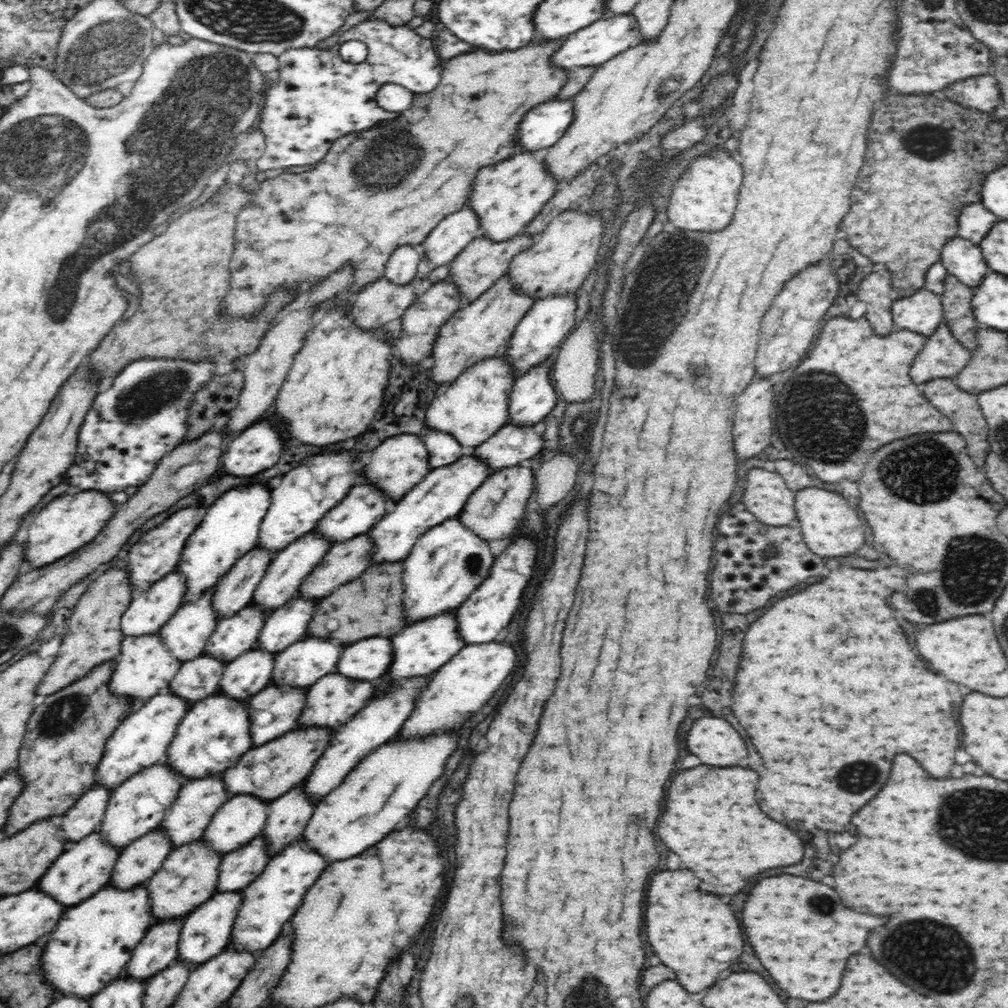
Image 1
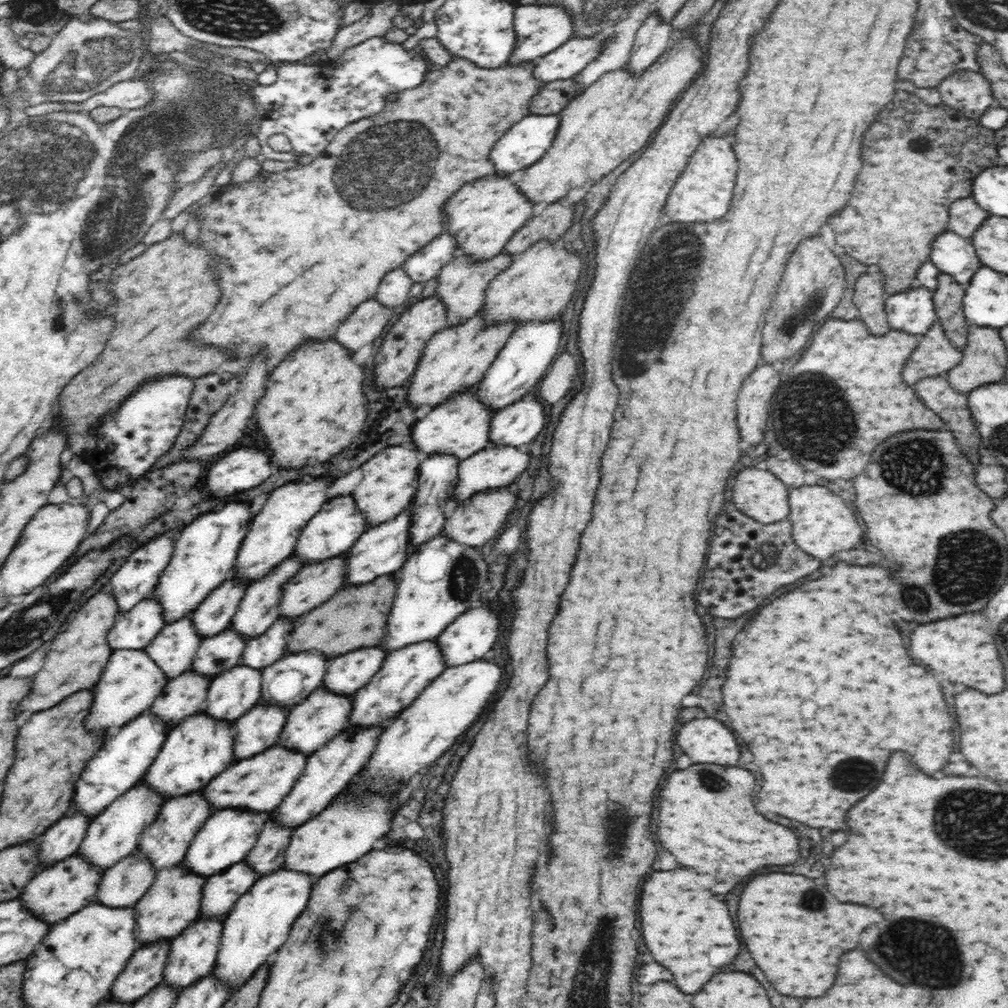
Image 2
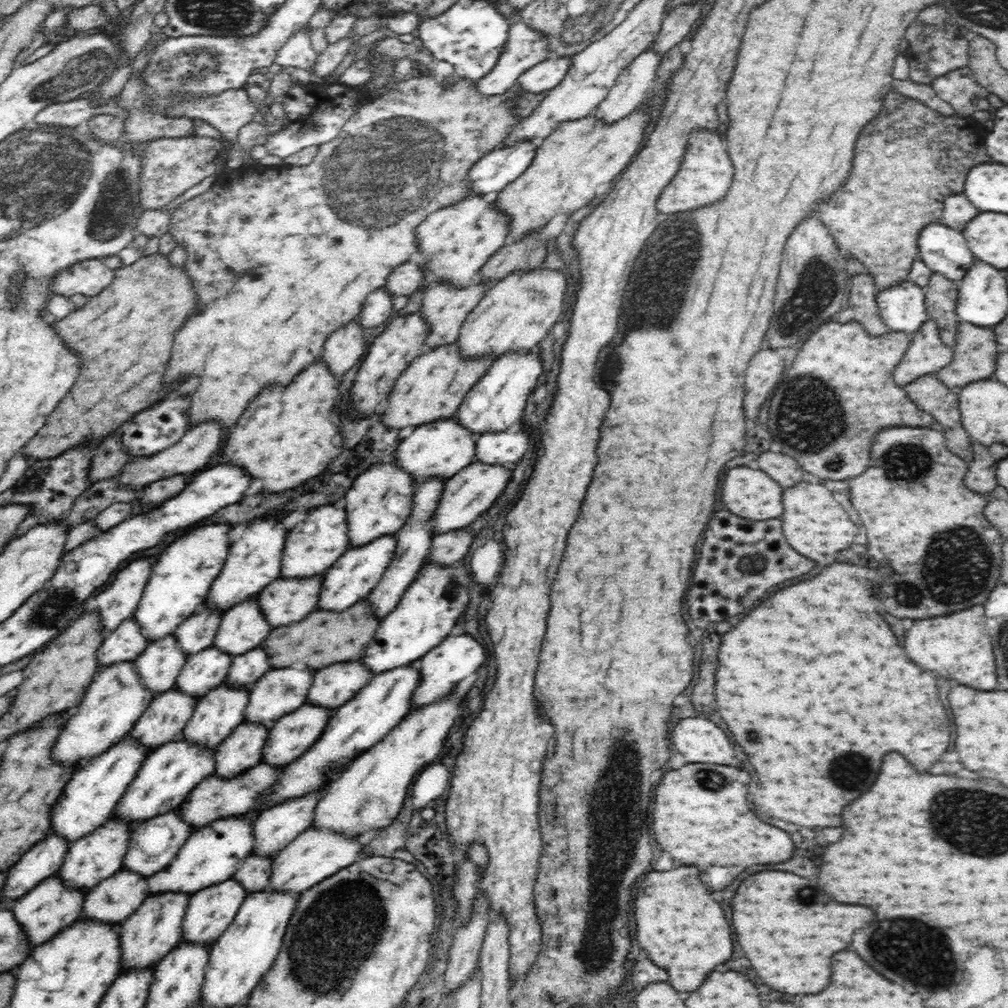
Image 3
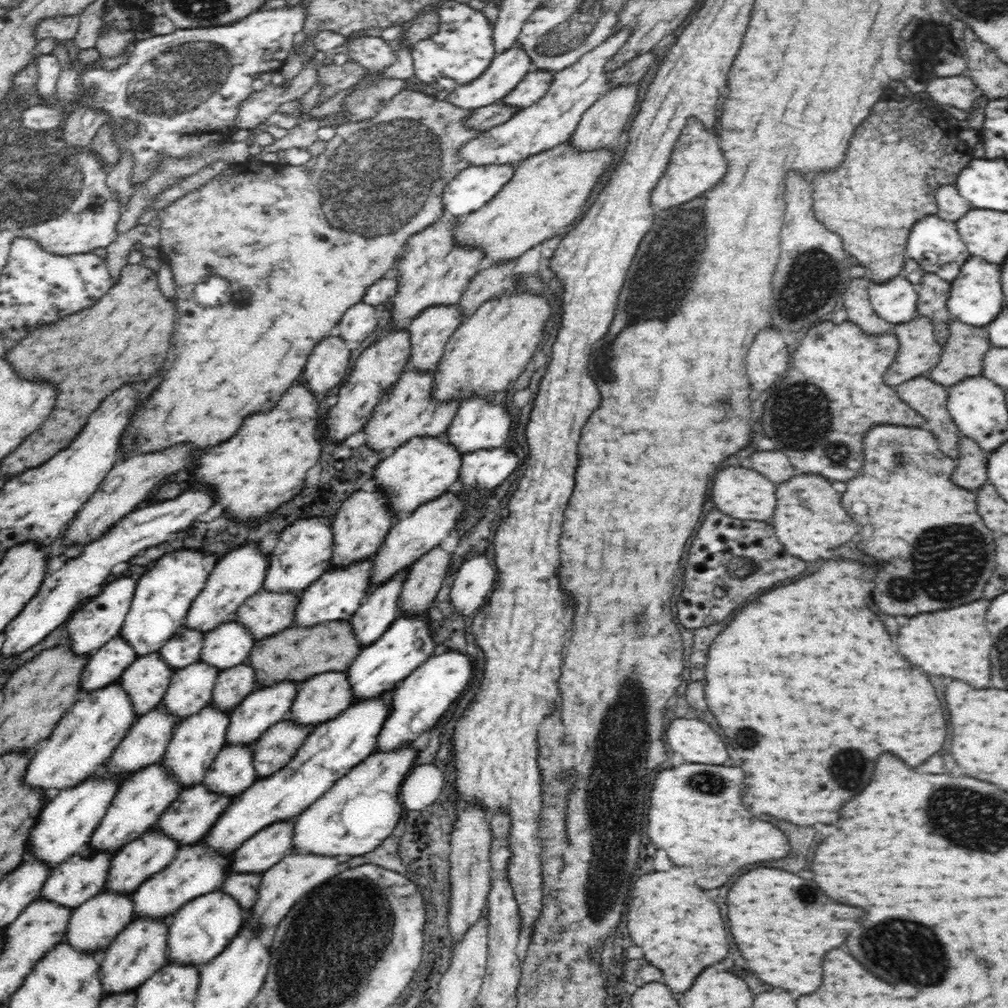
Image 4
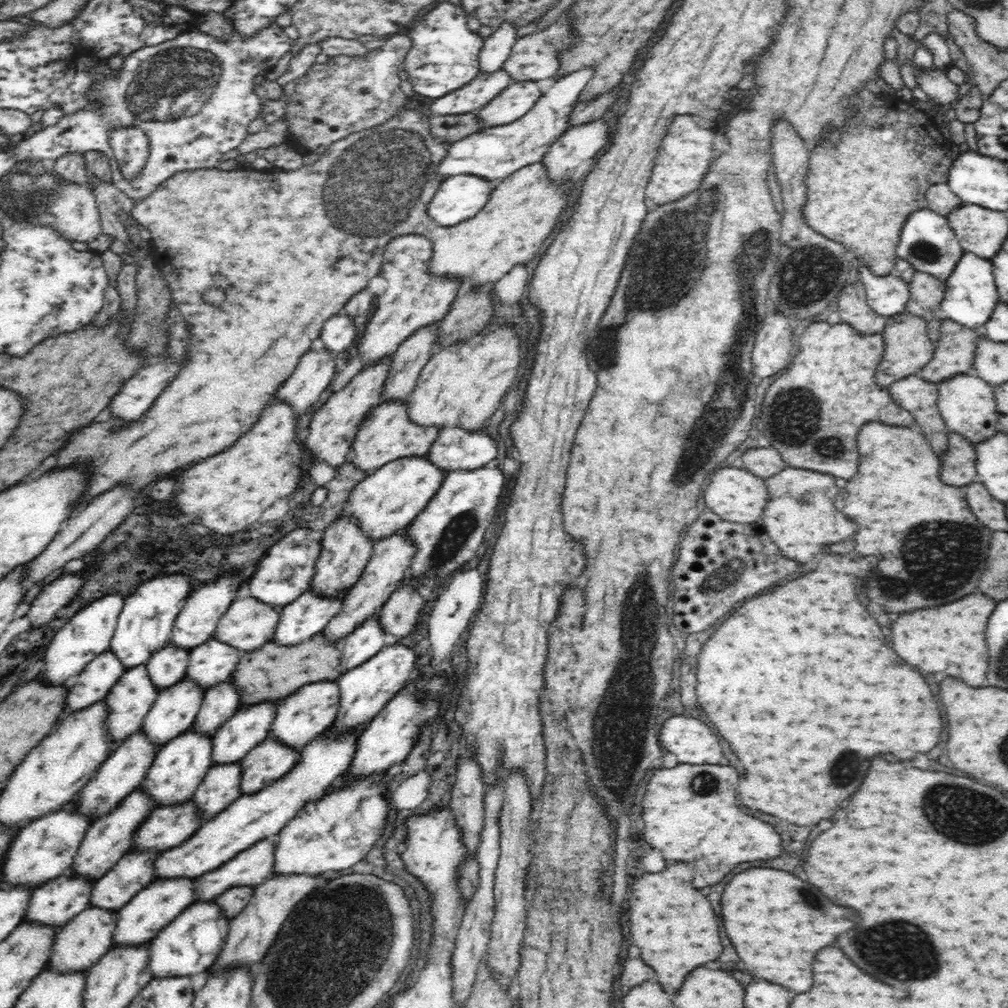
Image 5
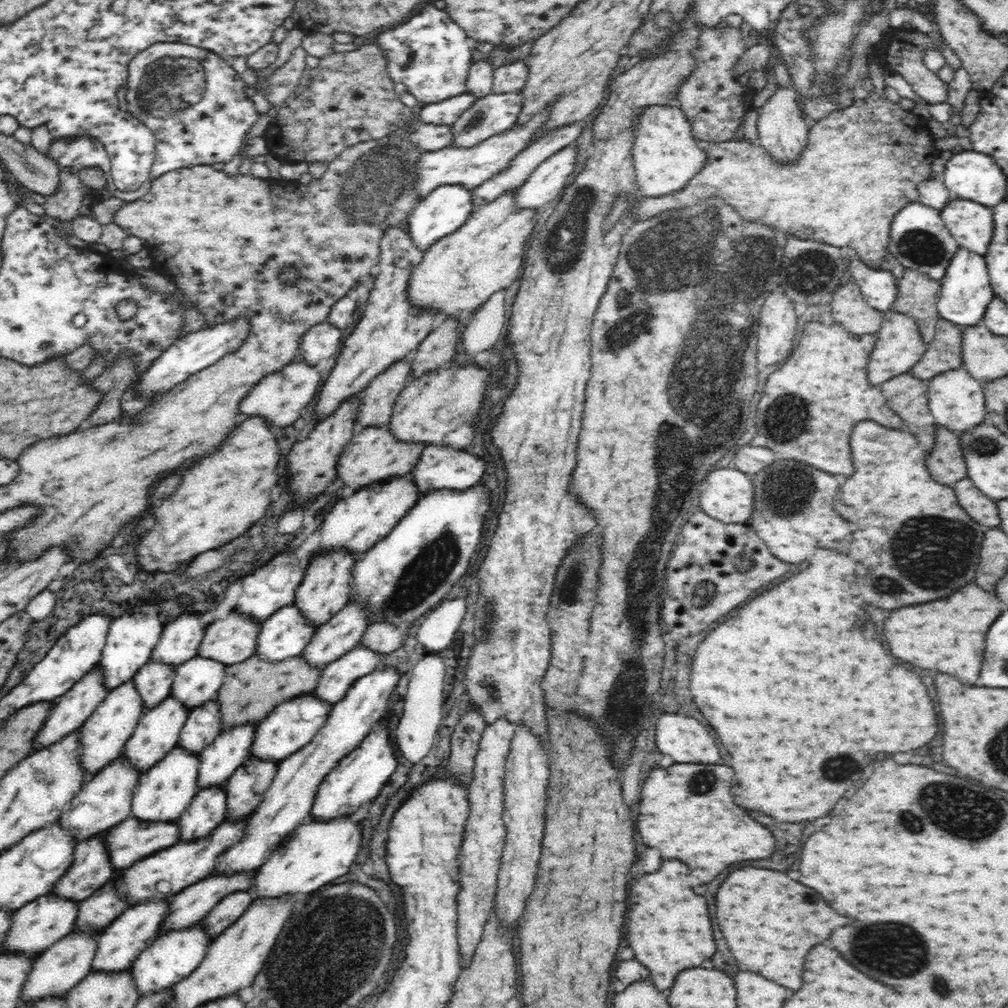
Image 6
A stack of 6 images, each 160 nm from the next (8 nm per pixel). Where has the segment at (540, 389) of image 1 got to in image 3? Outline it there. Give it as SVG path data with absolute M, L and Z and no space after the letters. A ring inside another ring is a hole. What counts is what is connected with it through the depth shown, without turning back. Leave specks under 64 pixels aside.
M519 420L502 432L480 434L476 438L475 462L502 466L518 463L528 450L529 432L530 428L524 429Z

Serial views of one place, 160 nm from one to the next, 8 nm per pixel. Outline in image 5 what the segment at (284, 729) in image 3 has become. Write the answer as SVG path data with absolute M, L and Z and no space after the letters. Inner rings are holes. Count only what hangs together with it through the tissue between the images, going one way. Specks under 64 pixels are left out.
M269 736L238 762L241 766L241 794L264 790L292 770L299 759L298 750Z

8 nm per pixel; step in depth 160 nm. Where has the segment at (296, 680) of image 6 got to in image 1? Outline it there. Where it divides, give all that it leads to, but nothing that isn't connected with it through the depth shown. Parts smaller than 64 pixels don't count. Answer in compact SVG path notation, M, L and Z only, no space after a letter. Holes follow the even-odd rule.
M404 562L370 566L358 578L341 585L333 594L320 600L315 607L304 637L329 638L348 646L364 638L381 635L391 638L408 626L403 604Z

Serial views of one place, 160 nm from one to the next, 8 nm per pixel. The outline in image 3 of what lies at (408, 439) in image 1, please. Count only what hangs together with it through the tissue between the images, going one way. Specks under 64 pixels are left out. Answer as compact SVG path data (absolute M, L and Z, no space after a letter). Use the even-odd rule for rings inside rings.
M395 459L378 462L366 469L352 482L345 494L345 511L348 520L348 539L350 548L362 546L387 535L397 535L405 526L412 510L415 481Z

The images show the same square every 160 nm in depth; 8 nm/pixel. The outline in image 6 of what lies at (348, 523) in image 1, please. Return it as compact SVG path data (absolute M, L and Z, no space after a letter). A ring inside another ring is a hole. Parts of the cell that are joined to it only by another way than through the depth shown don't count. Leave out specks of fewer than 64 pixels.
M287 551L277 555L274 559L266 562L266 564L255 569L255 571L241 578L242 594L240 594L234 612L241 612L246 618L252 620L264 621L271 614L274 614L279 608L290 604L295 599L296 590L302 584L305 572L302 571L298 564L299 551Z

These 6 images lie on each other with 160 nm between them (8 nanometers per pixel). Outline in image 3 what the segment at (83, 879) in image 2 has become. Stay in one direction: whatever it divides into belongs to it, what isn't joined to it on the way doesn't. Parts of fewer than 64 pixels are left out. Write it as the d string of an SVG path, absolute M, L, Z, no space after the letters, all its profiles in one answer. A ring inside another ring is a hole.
M56 875L56 878L46 878L44 882L40 882L38 886L34 886L32 892L28 892L24 898L20 896L12 906L12 911L18 924L21 924L25 935L27 936L29 945L32 949L48 942L60 930L70 926L82 915L82 907L84 904L84 894L76 892L69 886L64 886L61 878Z

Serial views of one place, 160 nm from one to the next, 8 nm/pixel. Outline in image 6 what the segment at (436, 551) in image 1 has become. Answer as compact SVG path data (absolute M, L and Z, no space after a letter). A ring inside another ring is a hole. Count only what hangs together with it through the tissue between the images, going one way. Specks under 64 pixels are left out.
M379 666L358 678L346 692L346 696L332 705L326 722L316 736L304 748L290 754L278 764L277 773L263 794L262 801L249 815L241 841L235 842L225 853L218 857L213 874L232 874L258 870L284 839L307 820L313 808L318 787L325 776L338 766L338 762L360 746L367 734L374 730L377 723L388 716L390 694L398 684L399 674L395 668Z

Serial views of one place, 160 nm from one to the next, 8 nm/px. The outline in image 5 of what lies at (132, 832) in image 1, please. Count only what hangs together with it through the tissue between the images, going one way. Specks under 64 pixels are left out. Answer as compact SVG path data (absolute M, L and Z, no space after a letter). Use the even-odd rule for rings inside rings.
M71 868L66 869L62 876L58 876L58 878L54 878L54 880L50 880L46 884L42 884L42 886L32 890L23 921L39 922L39 924L60 929L67 922L70 922L70 919L74 918L76 914L80 914L80 912L90 906L93 884L94 880L88 880L83 878L83 876L73 874Z

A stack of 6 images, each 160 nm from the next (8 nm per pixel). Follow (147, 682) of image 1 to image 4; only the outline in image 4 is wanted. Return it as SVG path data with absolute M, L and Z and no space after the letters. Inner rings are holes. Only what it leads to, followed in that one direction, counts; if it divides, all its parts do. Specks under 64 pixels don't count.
M119 681L98 690L82 692L50 736L32 748L23 782L52 795L84 782L108 762L136 719L134 707Z

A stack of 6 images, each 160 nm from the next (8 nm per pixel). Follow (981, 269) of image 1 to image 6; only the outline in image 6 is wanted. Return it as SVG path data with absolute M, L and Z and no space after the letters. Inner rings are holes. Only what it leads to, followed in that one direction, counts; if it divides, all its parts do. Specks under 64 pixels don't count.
M917 200L901 208L892 221L887 249L903 267L924 273L939 281L944 278L950 259L960 248L946 228L938 209L930 208Z

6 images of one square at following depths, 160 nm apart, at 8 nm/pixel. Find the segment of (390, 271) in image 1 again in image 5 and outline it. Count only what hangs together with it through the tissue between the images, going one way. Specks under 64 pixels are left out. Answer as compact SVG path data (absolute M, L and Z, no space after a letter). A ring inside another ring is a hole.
M347 314L331 316L330 320L326 320L319 338L326 350L338 354L343 353L358 338L358 328L354 324L354 316Z

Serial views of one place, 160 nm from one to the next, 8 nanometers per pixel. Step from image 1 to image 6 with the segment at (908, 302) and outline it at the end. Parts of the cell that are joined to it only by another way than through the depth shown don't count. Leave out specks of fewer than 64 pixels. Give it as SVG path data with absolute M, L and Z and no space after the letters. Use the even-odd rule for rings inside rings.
M856 255L851 258L847 270L850 272L851 281L860 287L862 296L868 305L882 313L890 310L895 298L898 297L898 283L890 270L874 269L867 263L862 262L862 259L859 259Z

